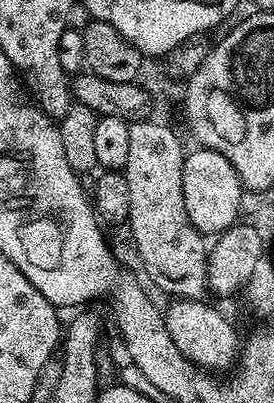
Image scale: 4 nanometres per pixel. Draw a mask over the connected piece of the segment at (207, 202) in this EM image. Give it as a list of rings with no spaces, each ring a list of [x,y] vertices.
[[[194,148],[194,151],[189,151],[186,154],[186,159],[184,160],[184,208],[188,208],[188,220],[192,220],[192,224],[196,227],[198,231],[204,236],[217,236],[221,234],[223,230],[228,229],[234,223],[237,223],[240,218],[240,211],[243,209],[243,197],[244,197],[244,187],[240,176],[236,172],[236,168],[232,168],[232,164],[226,157],[224,157],[220,152],[215,150],[207,150],[205,148]]]

